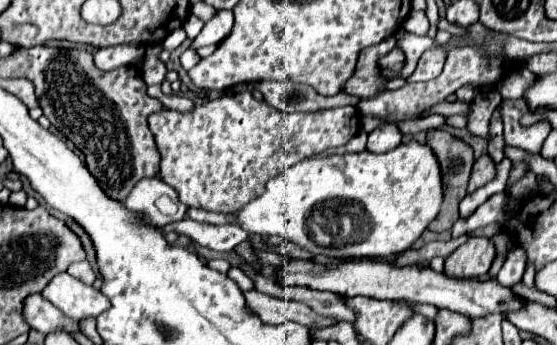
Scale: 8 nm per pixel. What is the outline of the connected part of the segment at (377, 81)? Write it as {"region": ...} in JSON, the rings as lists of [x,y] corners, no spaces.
{"region":[[[389,37],[389,39],[381,41],[379,45],[373,45],[371,49],[363,51],[359,55],[355,77],[351,79],[351,83],[347,83],[347,87],[343,87],[343,91],[349,95],[357,95],[361,99],[371,99],[375,95],[379,95],[381,91],[385,91],[387,77],[381,73],[383,69],[379,67],[377,61],[385,53],[389,53],[393,47],[395,47],[395,37]]]}

